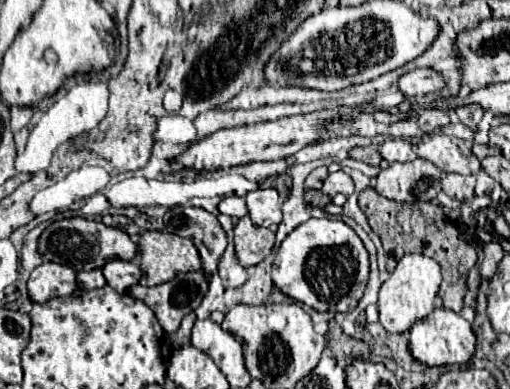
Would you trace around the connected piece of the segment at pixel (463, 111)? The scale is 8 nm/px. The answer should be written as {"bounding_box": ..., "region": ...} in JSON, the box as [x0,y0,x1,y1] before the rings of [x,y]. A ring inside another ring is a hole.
{"bounding_box":[454,106,484,128],"region":[[[458,106],[454,112],[460,118],[460,122],[470,128],[474,128],[474,124],[478,124],[484,114],[484,110],[480,106]]]}

